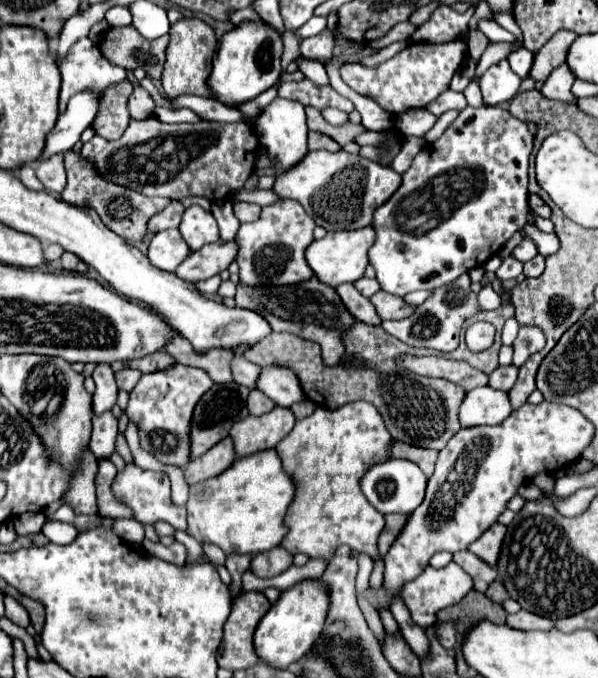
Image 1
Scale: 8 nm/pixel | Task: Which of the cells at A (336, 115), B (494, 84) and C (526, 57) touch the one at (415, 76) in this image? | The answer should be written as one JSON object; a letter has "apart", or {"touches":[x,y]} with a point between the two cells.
{"A":"apart","B":"apart","C":"apart"}

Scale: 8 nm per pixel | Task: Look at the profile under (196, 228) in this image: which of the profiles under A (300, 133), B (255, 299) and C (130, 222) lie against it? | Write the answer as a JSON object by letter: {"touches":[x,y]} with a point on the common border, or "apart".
{"A":"apart","B":"apart","C":"apart"}

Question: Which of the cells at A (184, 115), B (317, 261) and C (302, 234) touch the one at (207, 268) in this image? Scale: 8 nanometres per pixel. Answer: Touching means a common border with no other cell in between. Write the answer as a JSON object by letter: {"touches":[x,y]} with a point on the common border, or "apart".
{"A":"apart","B":"apart","C":{"touches":[236,248]}}

